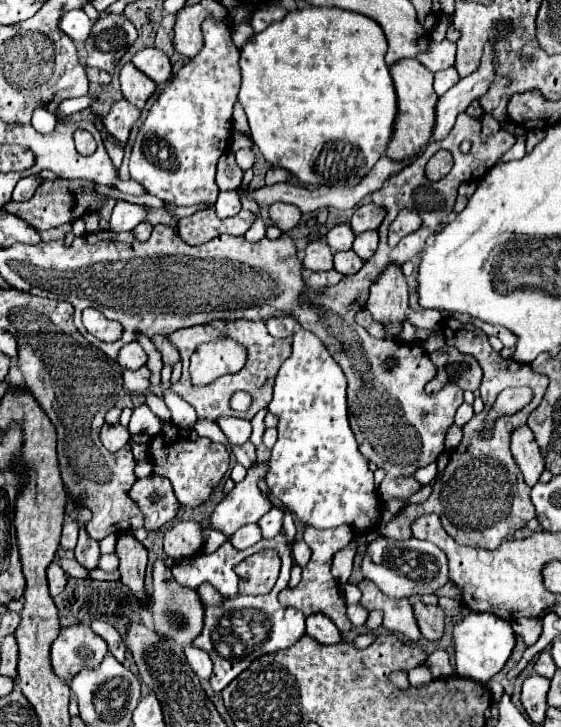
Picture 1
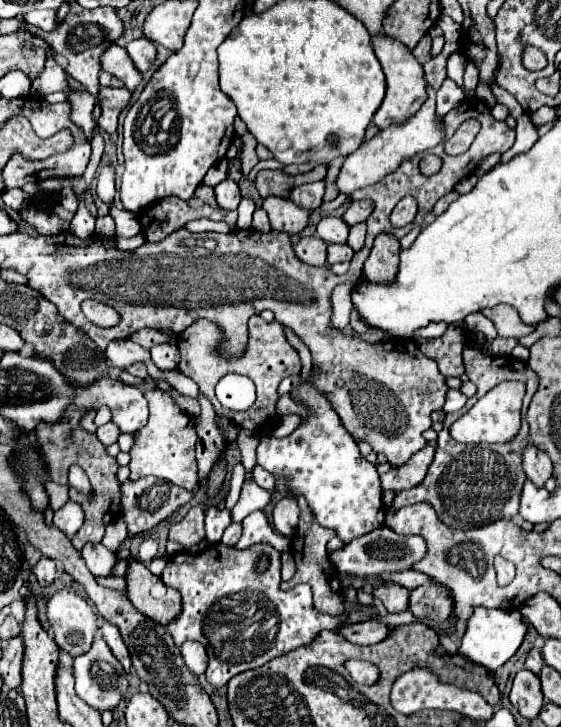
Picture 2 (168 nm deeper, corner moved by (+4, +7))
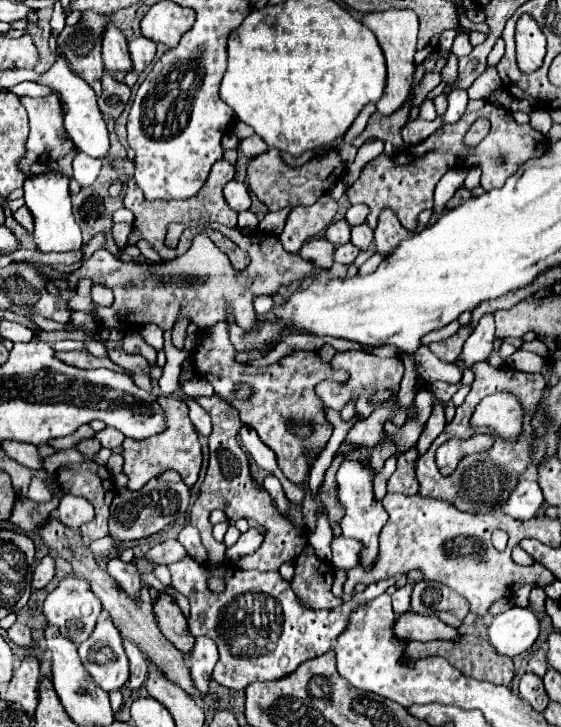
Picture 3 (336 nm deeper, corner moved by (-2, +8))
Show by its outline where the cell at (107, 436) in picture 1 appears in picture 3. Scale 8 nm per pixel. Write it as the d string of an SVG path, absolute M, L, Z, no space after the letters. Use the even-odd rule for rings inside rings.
M106 427L104 431L96 433L94 437L102 443L102 447L108 447L108 449L114 449L114 447L122 445L122 441L124 441L124 435L114 427Z

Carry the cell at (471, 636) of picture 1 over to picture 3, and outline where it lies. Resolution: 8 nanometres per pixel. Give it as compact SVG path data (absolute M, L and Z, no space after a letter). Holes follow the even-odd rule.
M510 607L492 619L488 627L488 641L498 655L514 657L534 645L538 631L538 617L530 609Z

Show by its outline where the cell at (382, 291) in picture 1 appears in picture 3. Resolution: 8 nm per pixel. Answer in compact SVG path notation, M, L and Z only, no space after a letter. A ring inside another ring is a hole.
M384 211L378 219L378 227L374 231L374 245L376 245L376 253L388 257L394 253L394 249L400 245L400 241L410 239L414 233L406 231L398 217L392 211Z

